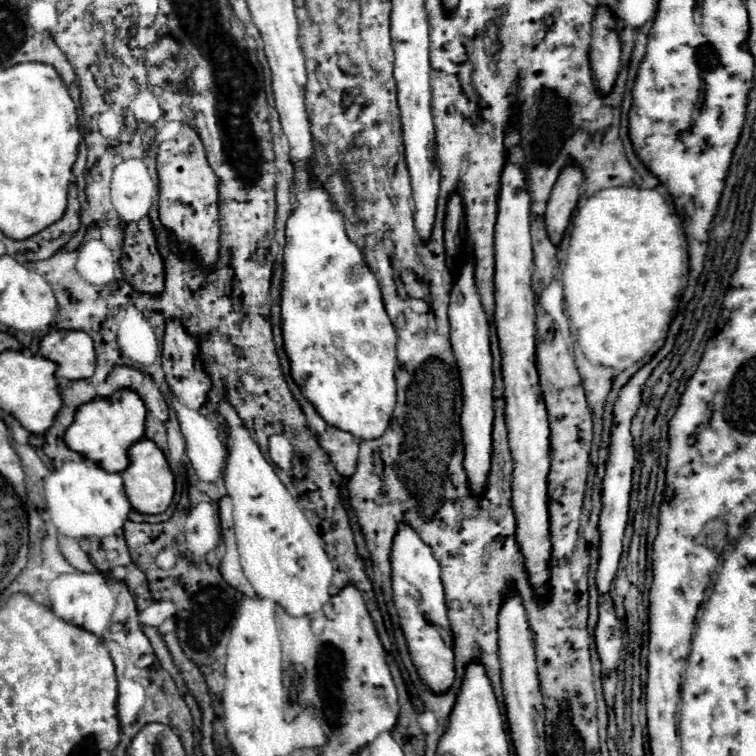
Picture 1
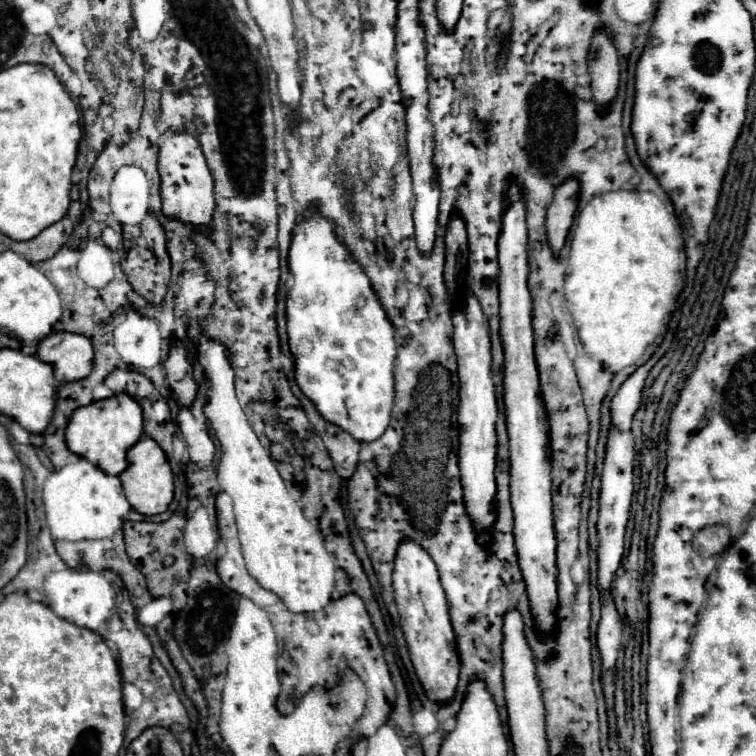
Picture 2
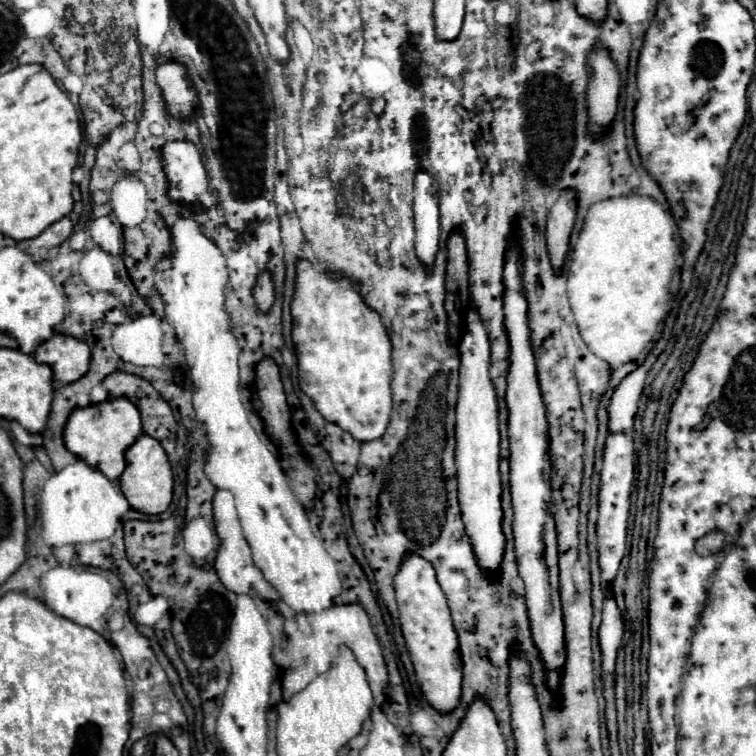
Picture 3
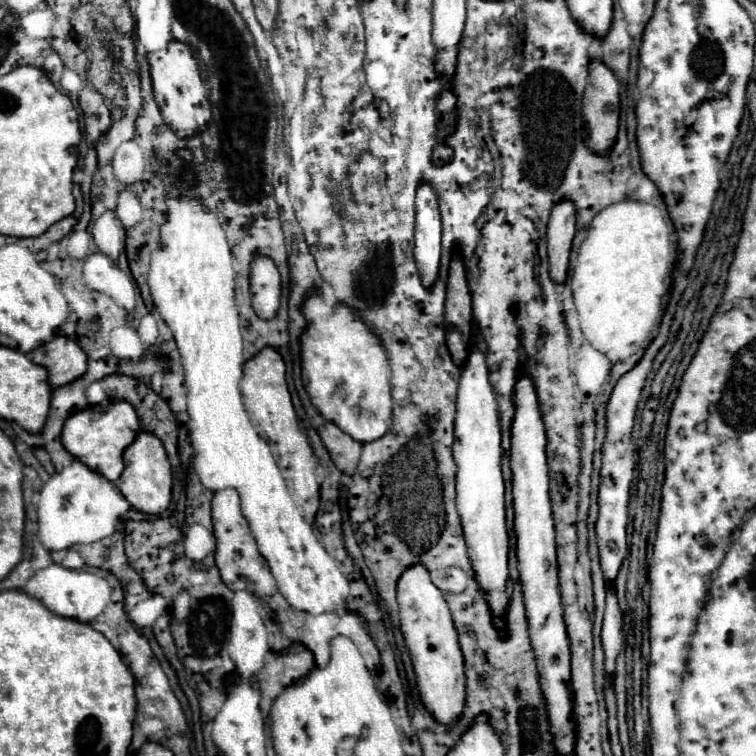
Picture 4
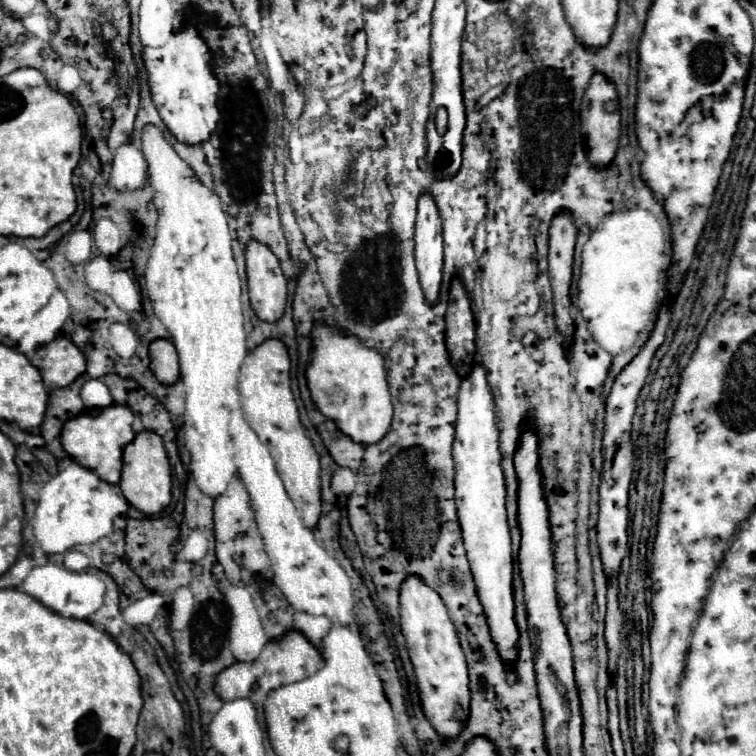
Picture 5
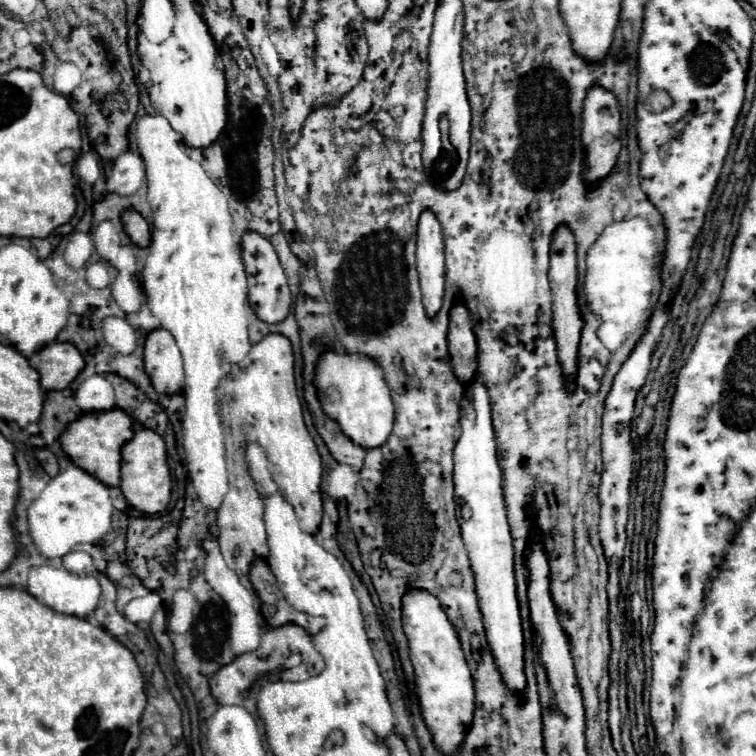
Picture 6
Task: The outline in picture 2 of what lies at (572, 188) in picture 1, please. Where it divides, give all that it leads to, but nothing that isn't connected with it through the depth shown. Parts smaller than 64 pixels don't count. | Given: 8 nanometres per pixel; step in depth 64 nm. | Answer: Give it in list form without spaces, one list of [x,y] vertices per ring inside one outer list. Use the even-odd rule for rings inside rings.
[[[568,178],[564,180],[556,192],[554,192],[554,200],[548,206],[546,212],[546,232],[548,232],[548,244],[554,250],[554,254],[558,256],[568,230],[572,226],[576,208],[578,208],[578,194],[580,194],[580,184],[576,178]]]

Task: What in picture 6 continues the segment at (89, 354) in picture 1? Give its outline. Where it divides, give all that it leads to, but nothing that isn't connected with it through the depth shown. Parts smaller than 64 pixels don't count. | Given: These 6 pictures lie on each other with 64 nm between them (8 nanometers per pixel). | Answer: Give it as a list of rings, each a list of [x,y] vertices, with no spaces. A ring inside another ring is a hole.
[[[54,342],[30,356],[30,366],[38,370],[46,390],[64,390],[84,368],[84,358],[74,344]]]

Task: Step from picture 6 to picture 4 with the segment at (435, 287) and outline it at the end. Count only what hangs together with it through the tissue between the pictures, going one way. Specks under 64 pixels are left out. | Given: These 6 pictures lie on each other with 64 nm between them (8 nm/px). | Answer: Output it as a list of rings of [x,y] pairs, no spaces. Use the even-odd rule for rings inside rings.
[[[422,182],[416,190],[414,258],[426,286],[434,284],[434,280],[438,278],[440,236],[442,236],[442,224],[440,224],[436,190],[432,188],[432,184]]]

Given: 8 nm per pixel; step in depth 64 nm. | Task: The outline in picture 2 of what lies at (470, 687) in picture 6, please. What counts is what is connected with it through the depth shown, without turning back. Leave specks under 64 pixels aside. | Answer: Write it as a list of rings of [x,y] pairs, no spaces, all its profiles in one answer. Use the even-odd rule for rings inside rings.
[[[402,540],[396,550],[394,560],[394,596],[400,612],[400,626],[410,650],[410,660],[414,664],[416,676],[420,678],[430,700],[448,702],[458,684],[460,660],[456,652],[456,636],[448,616],[448,602],[444,596],[444,588],[438,580],[438,570],[434,560],[416,544],[414,540]]]

